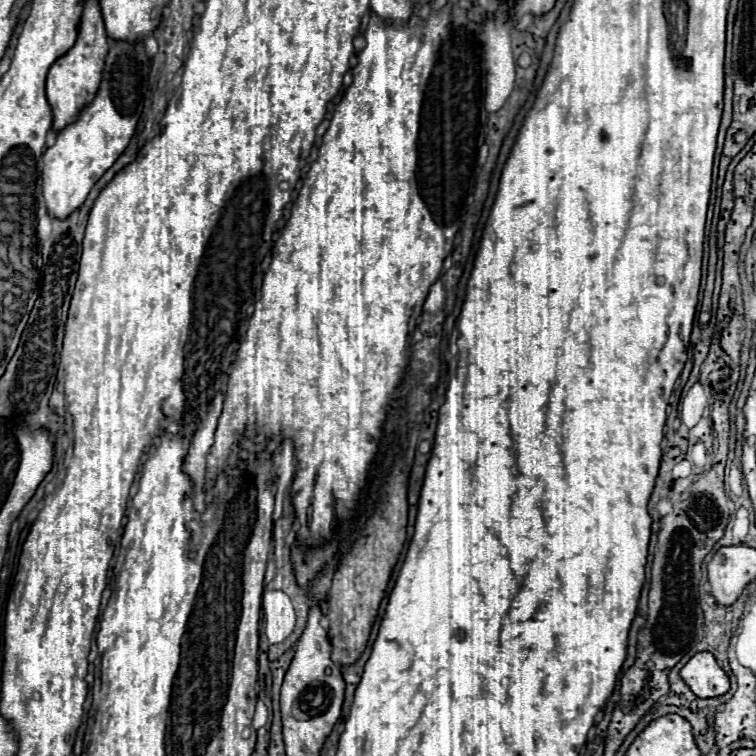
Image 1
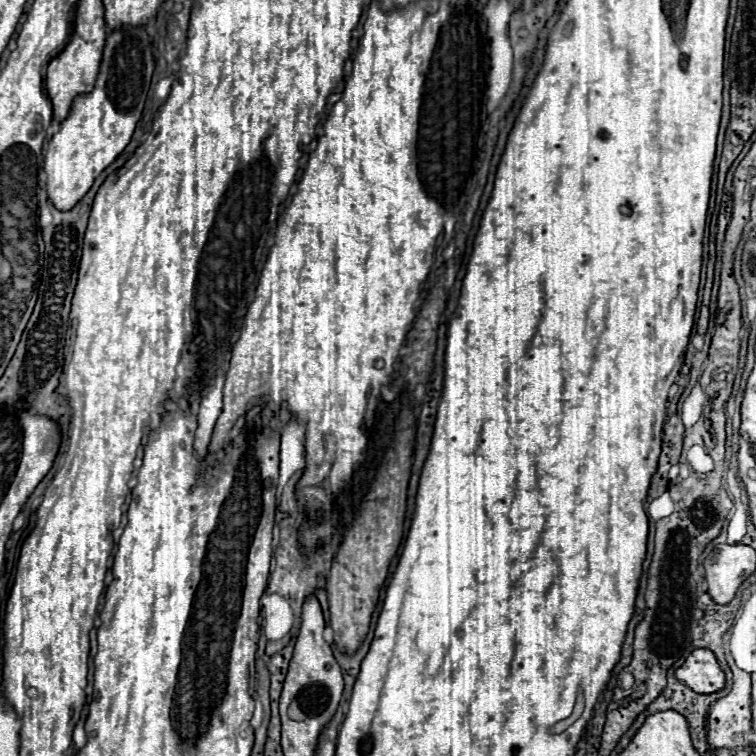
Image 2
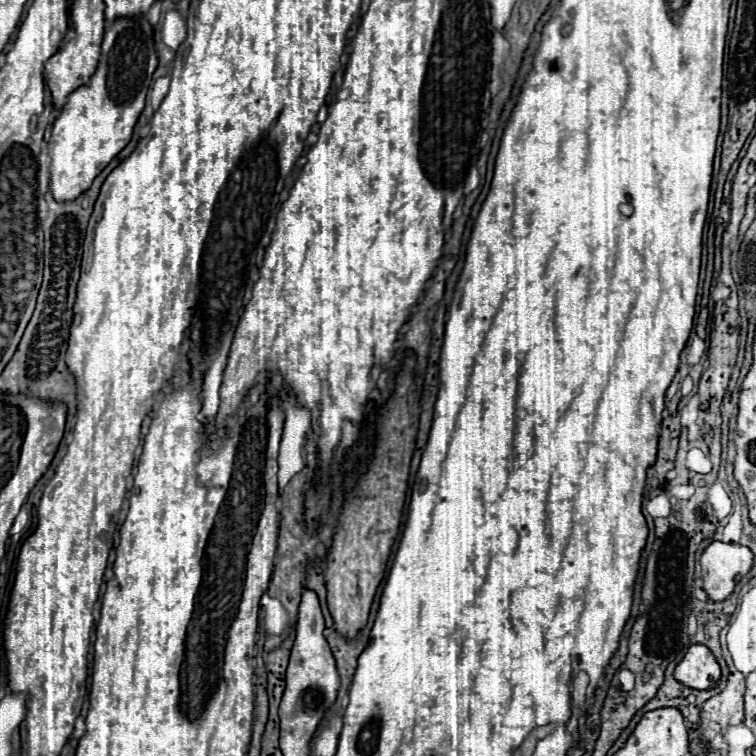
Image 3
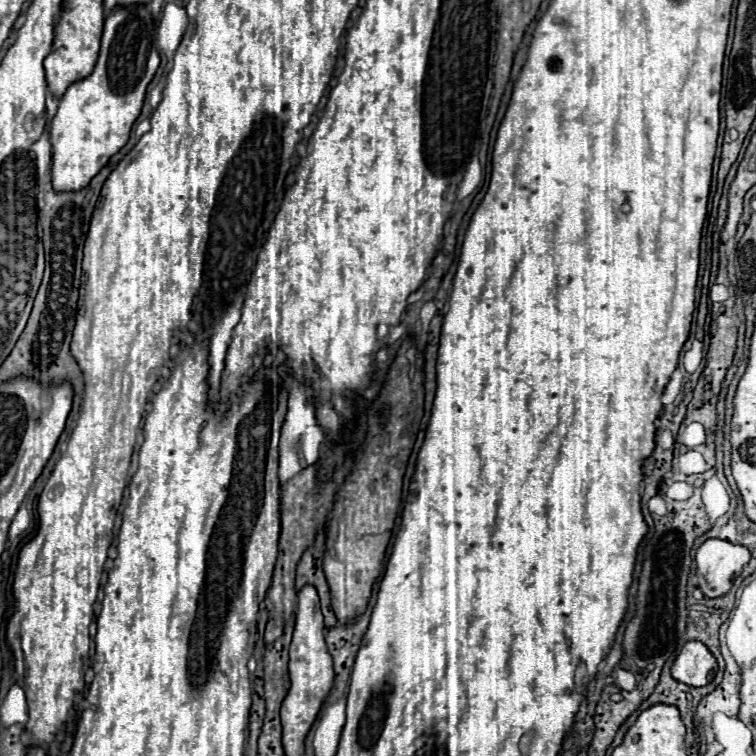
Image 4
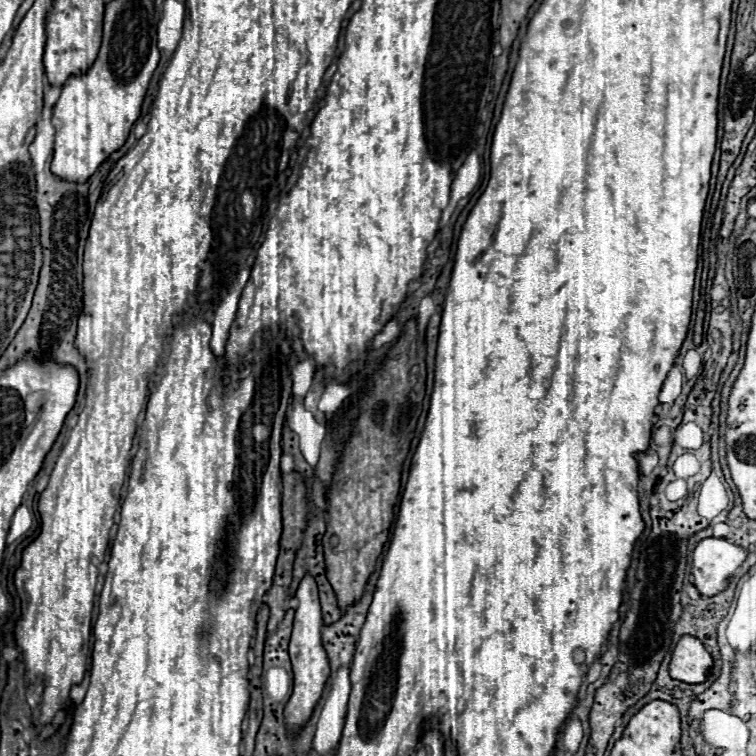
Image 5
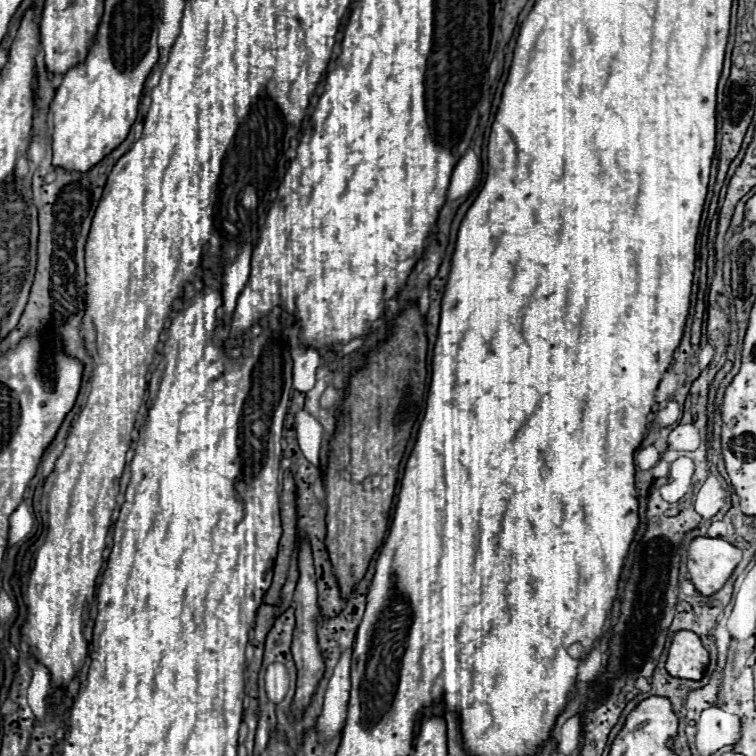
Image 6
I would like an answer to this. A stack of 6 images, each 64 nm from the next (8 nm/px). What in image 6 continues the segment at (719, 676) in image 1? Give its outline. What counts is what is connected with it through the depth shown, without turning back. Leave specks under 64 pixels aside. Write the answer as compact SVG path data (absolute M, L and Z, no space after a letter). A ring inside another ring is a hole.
M676 632L666 660L666 670L670 672L670 676L682 680L702 680L708 664L710 654L702 646L700 638L694 632Z

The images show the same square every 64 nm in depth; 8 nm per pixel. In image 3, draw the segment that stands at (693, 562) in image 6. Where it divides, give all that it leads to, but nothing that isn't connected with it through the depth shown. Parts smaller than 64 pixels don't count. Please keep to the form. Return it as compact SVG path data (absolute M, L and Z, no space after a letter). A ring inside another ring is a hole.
M712 542L700 556L704 592L714 602L724 602L754 564L750 548L740 544Z

